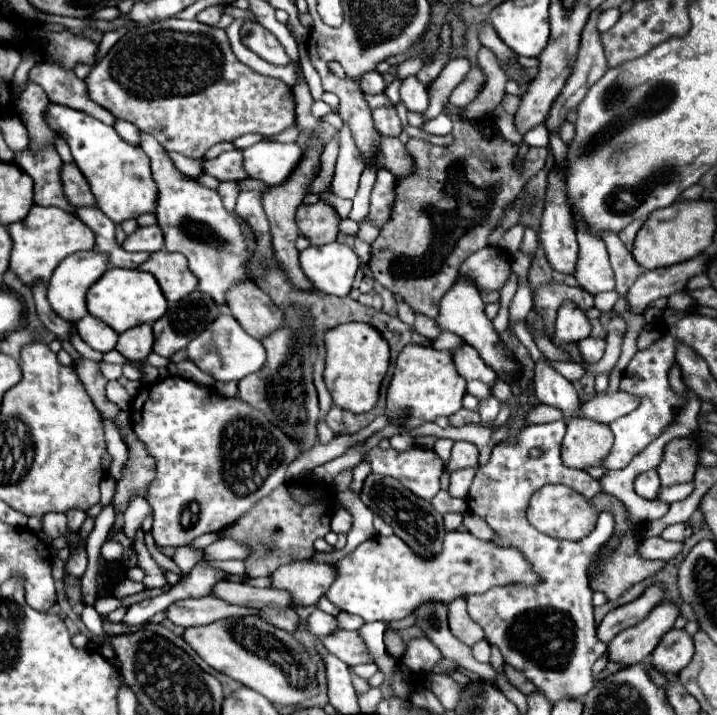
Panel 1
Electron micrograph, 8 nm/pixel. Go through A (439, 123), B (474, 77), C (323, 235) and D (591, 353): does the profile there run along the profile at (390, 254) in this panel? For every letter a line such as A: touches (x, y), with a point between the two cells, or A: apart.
A: touches (450, 121)
B: touches (454, 105)
C: apart
D: apart

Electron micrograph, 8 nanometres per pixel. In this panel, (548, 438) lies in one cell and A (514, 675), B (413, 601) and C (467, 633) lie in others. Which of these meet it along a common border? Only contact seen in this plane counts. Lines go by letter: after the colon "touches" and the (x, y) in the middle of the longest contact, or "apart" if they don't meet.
A: touches (523, 673)
B: touches (513, 584)
C: touches (473, 620)

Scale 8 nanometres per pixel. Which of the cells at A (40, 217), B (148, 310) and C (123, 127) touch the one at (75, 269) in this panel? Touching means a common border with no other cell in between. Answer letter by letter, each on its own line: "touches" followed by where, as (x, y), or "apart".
A: touches (65, 258)
B: touches (89, 288)
C: apart

